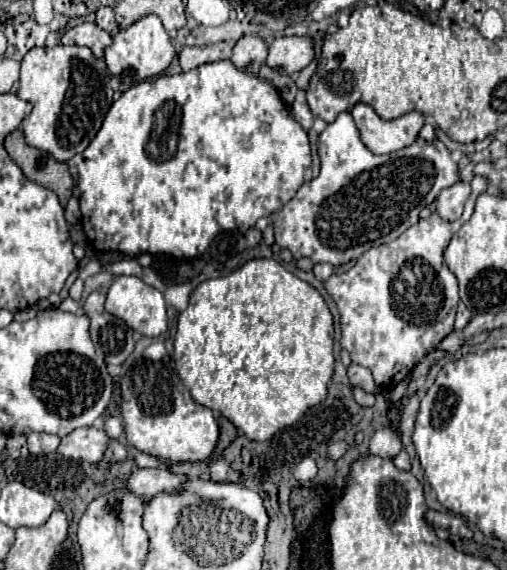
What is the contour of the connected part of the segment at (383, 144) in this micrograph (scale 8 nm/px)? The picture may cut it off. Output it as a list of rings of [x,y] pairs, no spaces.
[[[356,104],[352,108],[352,118],[364,146],[374,154],[390,154],[410,146],[424,126],[424,116],[416,110],[396,120],[382,120],[368,104]]]

